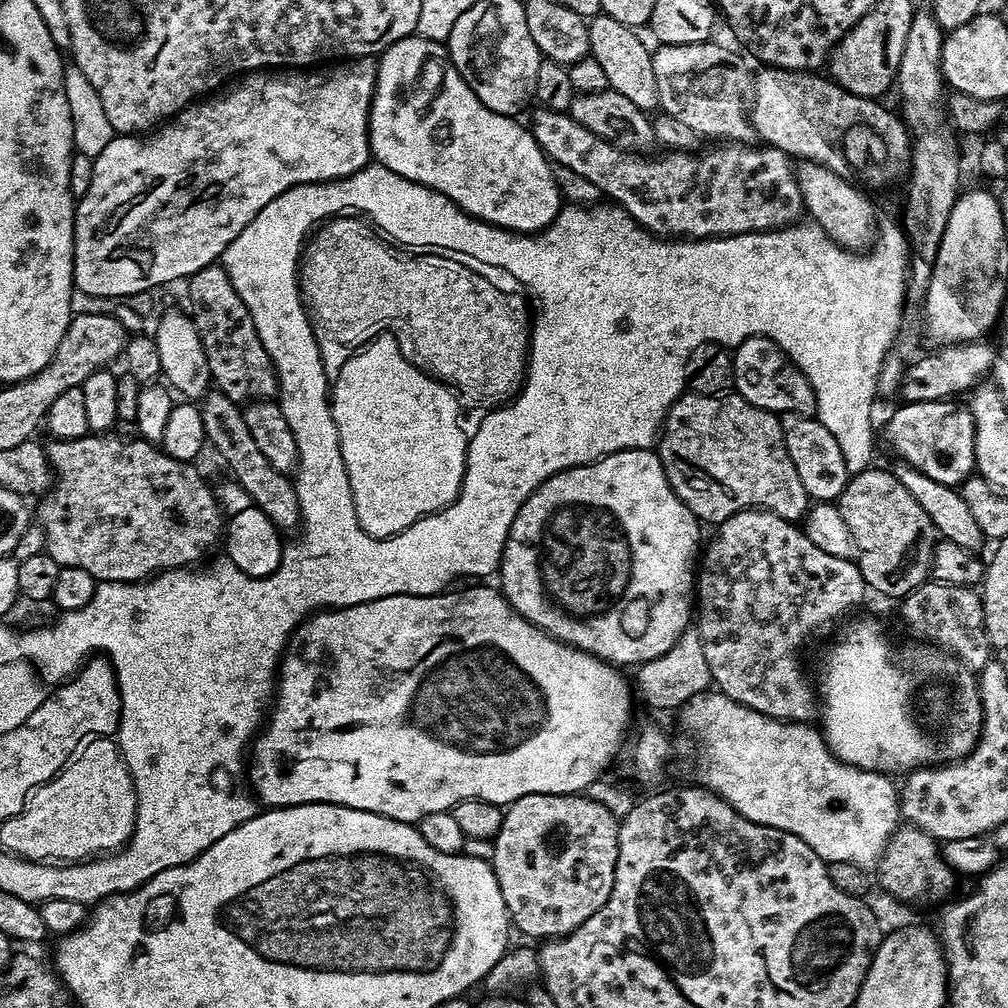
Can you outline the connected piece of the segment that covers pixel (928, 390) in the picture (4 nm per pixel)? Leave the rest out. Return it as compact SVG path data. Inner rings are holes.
M983 339L979 340L968 340L965 344L946 344L937 347L936 352L932 352L929 356L924 356L921 360L916 360L907 365L906 371L904 373L904 383L902 385L902 396L905 401L909 404L914 402L926 402L927 400L947 400L949 398L959 397L959 392L964 392L963 394L971 393L972 389L976 387L977 384L981 383L985 379L984 376L993 371L996 362L997 349L992 348Z

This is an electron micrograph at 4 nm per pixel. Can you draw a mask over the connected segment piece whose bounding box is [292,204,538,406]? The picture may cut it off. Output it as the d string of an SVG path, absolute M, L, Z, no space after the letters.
M348 204L348 208L336 208L336 212L324 212L324 216L316 216L316 220L312 220L312 224L308 224L308 228L304 228L304 233L300 235L300 245L296 248L296 264L292 264L292 284L296 284L296 304L300 304L301 316L304 316L302 324L308 324L309 330L319 337L320 357L325 365L332 367L333 364L333 369L339 370L342 367L350 355L350 350L367 344L382 332L391 331L400 342L403 356L411 364L423 368L437 378L443 378L461 397L469 396L472 400L481 400L482 403L488 404L484 406L500 406L511 401L524 387L530 345L536 324L537 300L528 294L520 296L510 290L498 290L496 284L492 284L486 274L478 272L474 266L454 256L448 256L444 252L416 250L404 246L404 239L395 236L392 231L388 232L388 228L384 228L384 224L380 224L380 220L376 220L376 216L368 212L368 208L356 208L356 204Z

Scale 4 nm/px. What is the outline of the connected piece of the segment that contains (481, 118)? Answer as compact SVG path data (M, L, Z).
M413 34L394 42L379 53L376 66L376 89L372 99L372 109L368 115L368 147L375 163L386 166L394 170L394 174L402 174L402 178L410 178L419 184L425 184L428 188L433 188L436 192L442 193L446 198L450 198L454 203L463 207L467 216L473 220L481 220L487 224L496 224L499 228L505 228L508 232L519 232L521 234L540 234L547 229L548 225L556 221L562 207L560 201L560 188L556 185L556 176L553 165L550 163L544 151L538 146L538 142L532 137L531 131L524 128L513 120L513 117L503 116L494 110L487 108L470 90L470 86L458 74L458 70L452 65L452 57L448 55L448 49L439 40L431 40L419 34Z

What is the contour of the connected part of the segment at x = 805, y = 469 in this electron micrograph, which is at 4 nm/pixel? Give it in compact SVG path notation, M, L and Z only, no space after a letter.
M785 412L780 416L780 425L790 462L794 462L794 470L798 470L798 478L802 478L808 497L816 502L839 501L850 474L846 470L846 460L842 458L842 446L838 446L834 434L830 434L815 415L799 416Z

